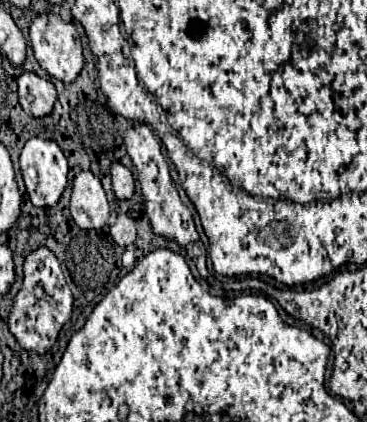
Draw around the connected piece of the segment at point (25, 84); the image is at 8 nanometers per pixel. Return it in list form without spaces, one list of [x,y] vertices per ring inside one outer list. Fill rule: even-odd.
[[[25,71],[17,77],[17,85],[19,85],[19,103],[27,115],[45,117],[53,111],[57,93],[55,85],[49,79],[43,79],[33,71]]]

